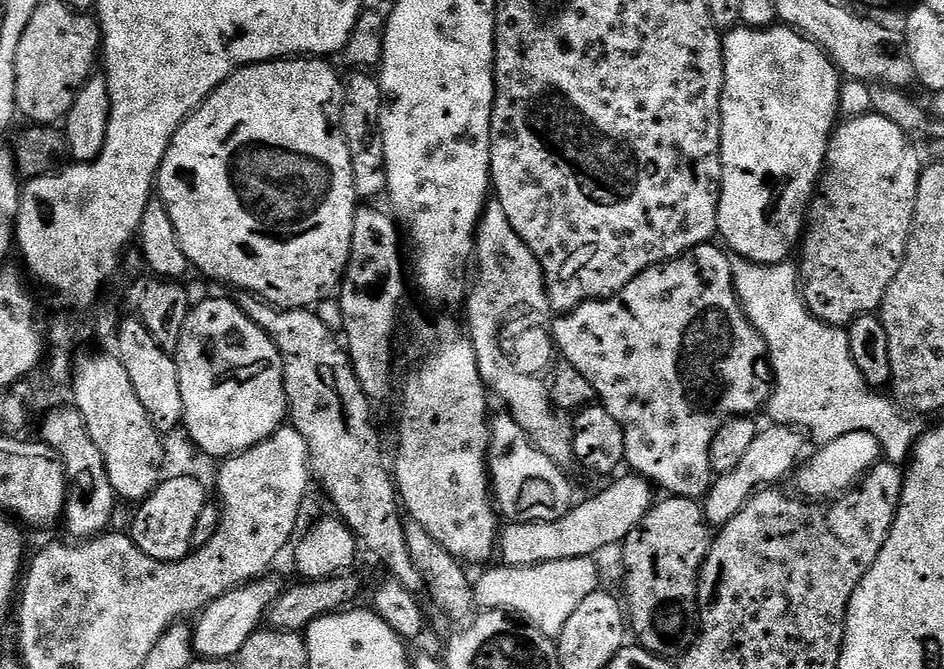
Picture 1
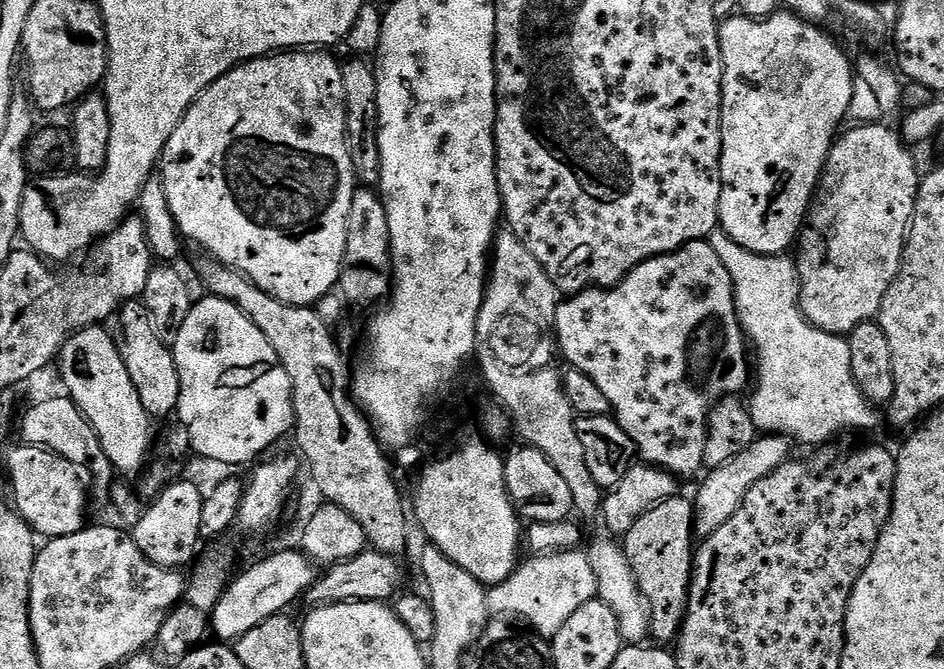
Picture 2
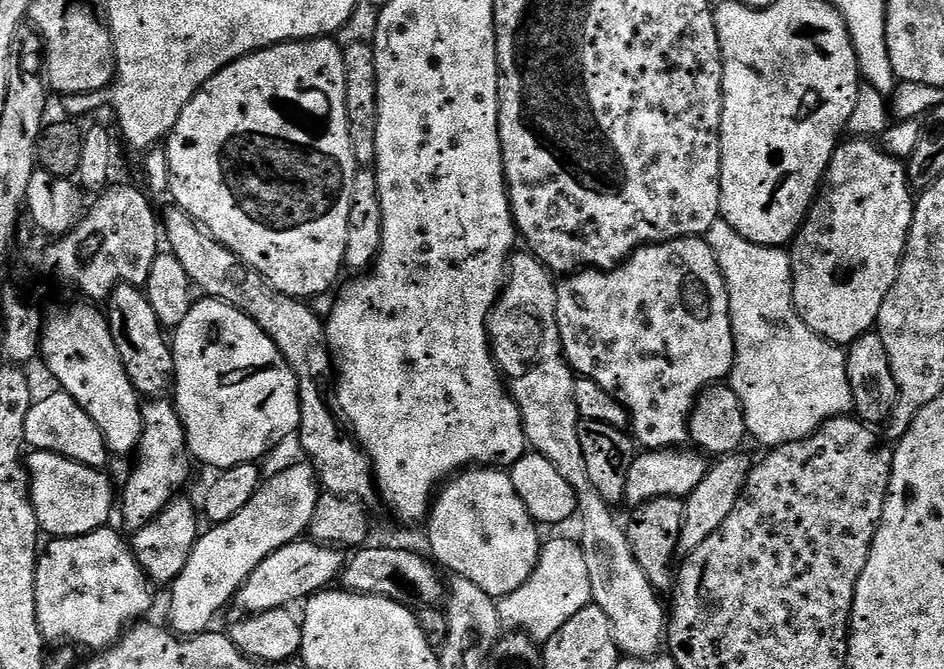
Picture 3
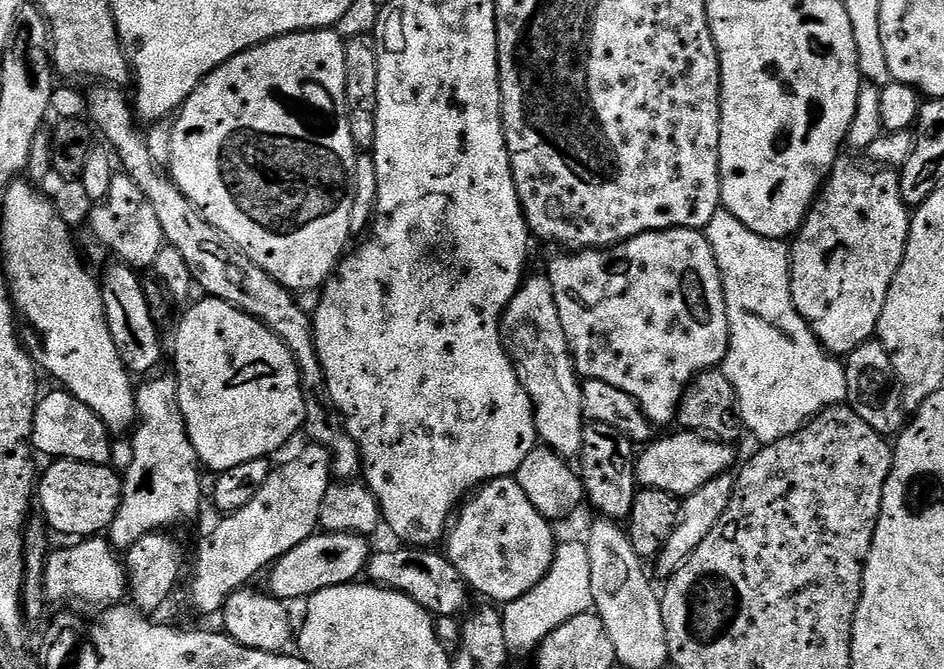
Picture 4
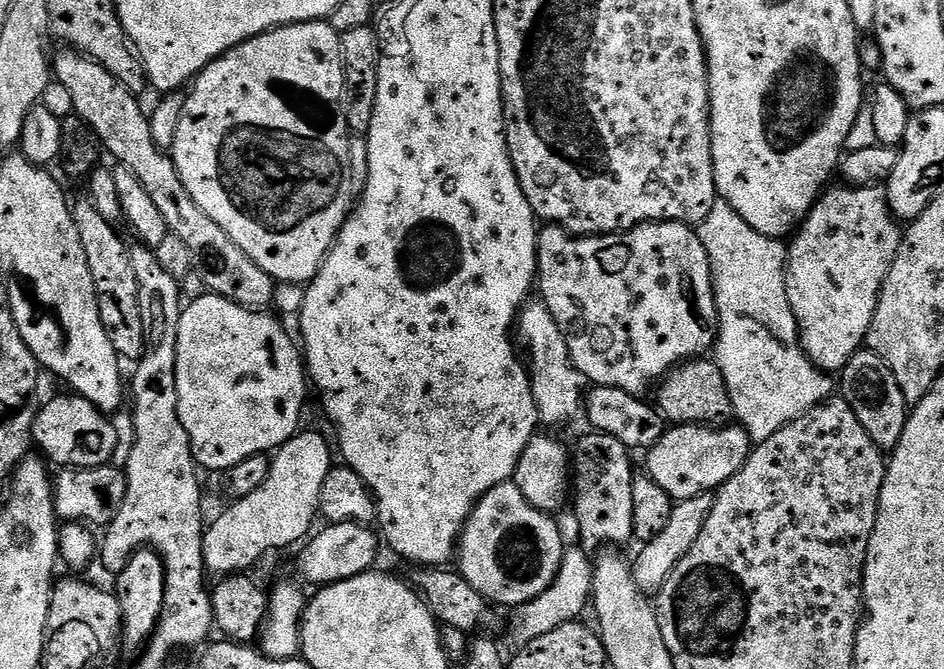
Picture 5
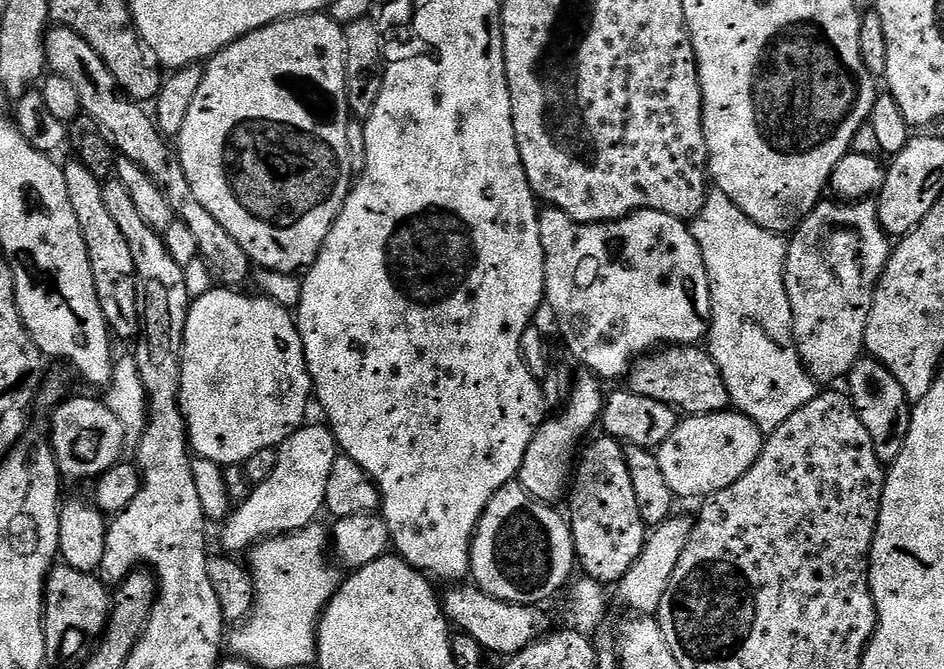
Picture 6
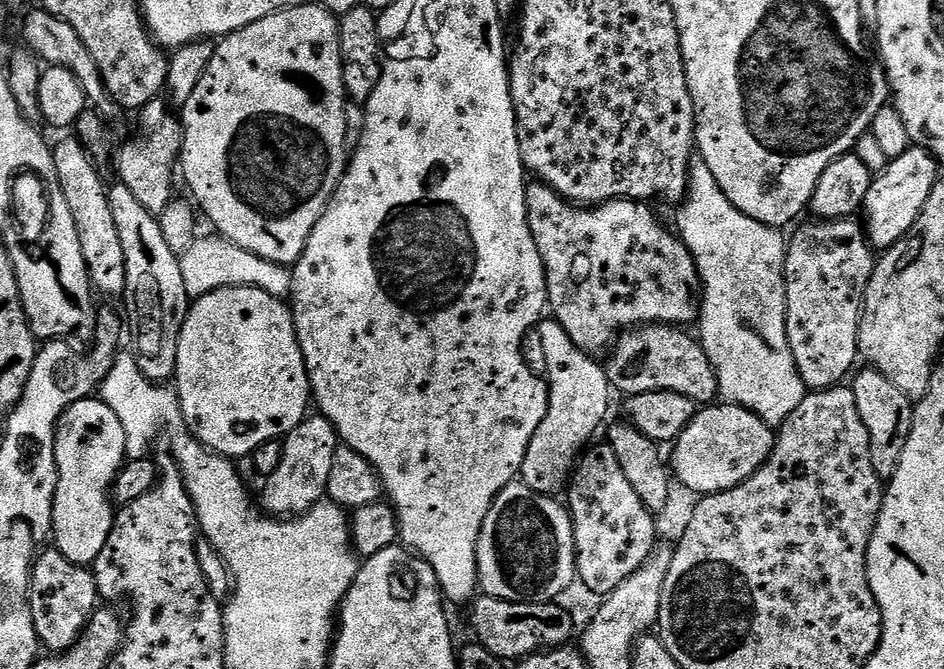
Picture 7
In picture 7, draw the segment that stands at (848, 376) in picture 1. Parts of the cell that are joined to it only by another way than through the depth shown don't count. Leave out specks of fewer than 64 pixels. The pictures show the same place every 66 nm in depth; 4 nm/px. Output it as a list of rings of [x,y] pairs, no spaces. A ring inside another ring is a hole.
[[[699,158],[693,159],[688,194],[679,205],[675,227],[680,241],[690,250],[700,275],[700,310],[698,313],[698,339],[720,379],[719,399],[726,404],[742,406],[755,416],[761,416],[770,426],[779,426],[803,402],[806,389],[794,366],[790,342],[786,338],[786,290],[784,263],[788,260],[785,233],[779,228],[758,222],[738,210],[722,194],[722,186],[714,182],[710,166]]]

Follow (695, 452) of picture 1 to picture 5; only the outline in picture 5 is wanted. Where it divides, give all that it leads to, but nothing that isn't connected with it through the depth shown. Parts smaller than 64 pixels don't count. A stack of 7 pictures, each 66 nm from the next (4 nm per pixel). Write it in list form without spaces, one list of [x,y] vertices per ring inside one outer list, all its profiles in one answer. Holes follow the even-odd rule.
[[[650,220],[646,224],[639,224],[637,228],[629,228],[627,232],[611,232],[605,236],[574,236],[559,224],[548,224],[539,229],[536,237],[536,271],[539,299],[550,310],[550,314],[554,314],[554,322],[558,322],[558,330],[562,330],[568,343],[570,358],[589,385],[610,386],[626,390],[631,396],[640,396],[652,383],[653,387],[657,381],[667,376],[677,364],[695,360],[713,351],[716,333],[720,330],[720,318],[716,291],[712,285],[712,263],[699,235],[687,224],[673,220]]]

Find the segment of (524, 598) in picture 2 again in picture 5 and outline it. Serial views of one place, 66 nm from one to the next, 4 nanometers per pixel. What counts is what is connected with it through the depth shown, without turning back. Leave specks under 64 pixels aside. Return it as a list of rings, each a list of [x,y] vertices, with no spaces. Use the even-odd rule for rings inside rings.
[[[569,547],[565,551],[558,574],[554,582],[538,598],[519,605],[515,609],[516,617],[512,620],[512,636],[517,640],[517,645],[527,646],[534,642],[534,638],[542,638],[542,634],[550,634],[550,630],[558,630],[558,626],[566,626],[579,621],[584,612],[584,607],[589,607],[592,598],[592,569],[593,561],[588,561],[589,553],[583,547]]]

